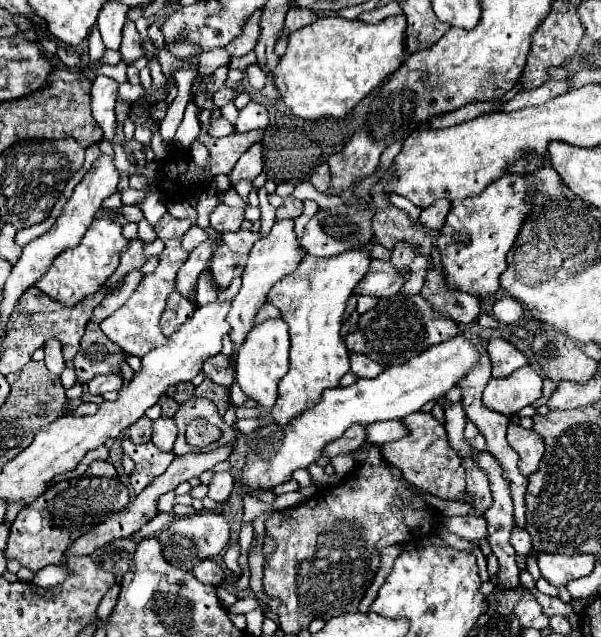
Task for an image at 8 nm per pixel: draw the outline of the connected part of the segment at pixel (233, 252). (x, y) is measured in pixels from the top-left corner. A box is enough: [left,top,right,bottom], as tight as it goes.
[212,229,261,288]

